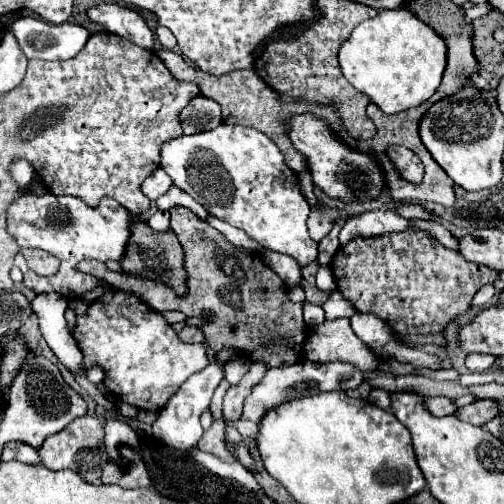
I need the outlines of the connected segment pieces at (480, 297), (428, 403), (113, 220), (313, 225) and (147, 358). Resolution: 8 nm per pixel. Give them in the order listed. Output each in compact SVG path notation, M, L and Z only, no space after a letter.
M492 284L484 285L480 290L475 294L472 305L478 306L480 308L484 307L486 302L488 302L495 294L495 288Z
M446 396L426 398L426 400L424 400L424 406L426 406L426 410L428 410L432 416L438 416L438 418L442 418L442 416L450 416L450 414L456 412L456 408L452 406L452 400L446 398Z
M50 192L44 196L18 196L8 206L8 232L16 238L20 248L40 248L62 260L62 266L54 276L38 276L28 268L28 262L24 258L24 264L16 264L24 274L24 284L36 294L58 292L70 300L80 298L88 290L94 290L98 280L90 274L82 274L76 264L92 258L100 262L122 260L130 236L130 220L132 214L116 200L108 198L102 198L96 208L90 208L74 196L54 196Z
M312 210L310 216L308 216L308 230L310 230L310 236L320 242L330 230L332 230L332 224L336 222L336 212L332 210Z
M106 282L98 286L104 290L102 296L94 306L88 306L86 314L78 316L78 324L74 324L72 332L78 348L82 348L82 356L86 356L84 372L92 366L100 366L110 394L138 410L158 412L192 374L210 364L206 346L178 340L178 334L166 318L148 304L142 304L142 300L130 296L130 292L122 292Z

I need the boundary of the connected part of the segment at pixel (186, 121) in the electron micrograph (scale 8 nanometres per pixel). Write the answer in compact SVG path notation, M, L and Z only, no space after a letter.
M196 96L180 112L180 124L184 128L184 134L198 134L198 132L212 130L218 124L222 124L220 106L210 98Z

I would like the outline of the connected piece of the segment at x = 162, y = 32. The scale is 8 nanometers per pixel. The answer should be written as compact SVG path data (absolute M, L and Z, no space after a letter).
M158 26L158 30L156 30L156 36L158 36L158 40L162 42L162 46L164 48L168 48L168 50L172 50L172 48L176 48L176 38L168 32L168 28L164 28L164 26Z

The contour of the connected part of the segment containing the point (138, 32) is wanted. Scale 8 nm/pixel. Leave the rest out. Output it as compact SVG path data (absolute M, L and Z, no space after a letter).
M98 4L88 10L88 18L100 24L104 30L122 36L146 50L154 50L154 34L144 18L128 6L120 4Z

